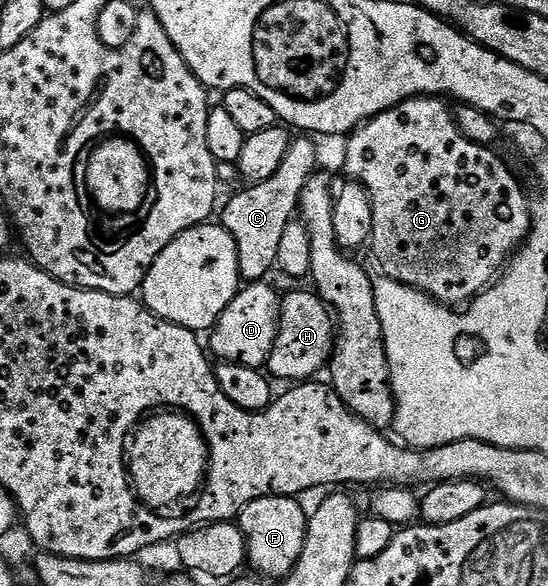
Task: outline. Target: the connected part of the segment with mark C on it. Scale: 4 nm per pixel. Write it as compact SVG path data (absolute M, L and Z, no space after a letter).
M308 137L293 138L290 149L282 165L278 165L278 173L274 173L274 177L266 177L266 181L245 186L245 191L238 192L225 205L222 226L232 234L236 242L241 280L264 281L272 275L277 266L276 258L282 233L294 222L302 189L306 189L306 181L310 181L310 177L317 174L317 171L313 140Z

